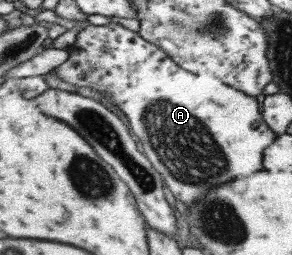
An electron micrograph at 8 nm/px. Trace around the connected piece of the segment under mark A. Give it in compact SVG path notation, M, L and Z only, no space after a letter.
M108 23L101 26L85 26L76 34L75 41L69 46L69 51L69 58L59 64L59 66L56 66L55 75L61 80L73 84L73 86L91 88L99 92L101 96L103 96L103 93L106 94L105 98L108 97L109 102L116 105L119 110L125 114L129 121L131 134L137 138L139 144L141 144L143 154L151 163L151 166L160 174L167 188L169 188L167 193L172 199L177 199L184 204L191 204L191 202L195 202L197 198L201 198L205 192L209 192L211 188L219 186L221 182L231 182L231 180L237 178L237 176L249 176L249 174L259 172L259 170L263 168L263 166L261 166L263 150L275 140L276 134L263 122L261 113L259 112L259 104L255 101L255 97L247 96L239 90L229 88L229 86L221 84L221 82L217 82L217 80L211 82L211 78L199 78L199 76L195 76L195 74L189 74L189 72L181 70L159 47L143 40L136 32L128 30L118 23Z

